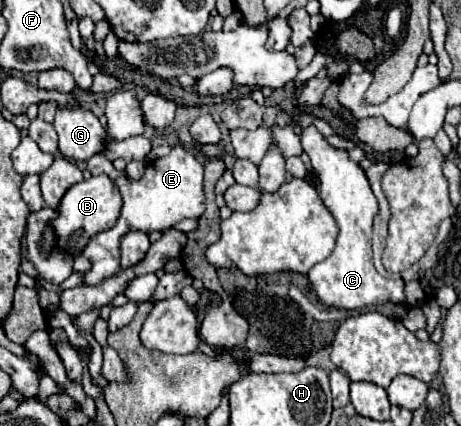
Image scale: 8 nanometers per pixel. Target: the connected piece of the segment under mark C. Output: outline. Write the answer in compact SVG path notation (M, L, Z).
M314 127L302 131L302 147L310 155L312 167L320 179L320 199L332 213L338 225L336 247L332 255L308 271L308 279L318 295L318 301L334 309L360 309L376 303L404 303L404 281L382 277L372 261L372 219L378 213L378 201L370 189L366 173L358 163L348 159L348 153L334 149L324 141L324 135Z

